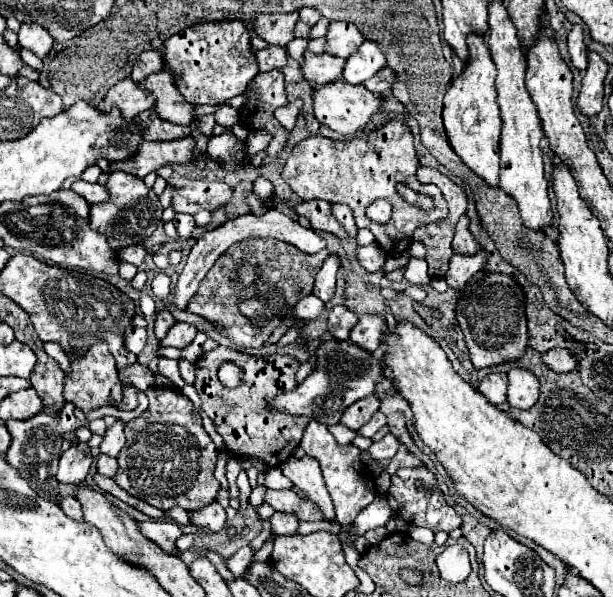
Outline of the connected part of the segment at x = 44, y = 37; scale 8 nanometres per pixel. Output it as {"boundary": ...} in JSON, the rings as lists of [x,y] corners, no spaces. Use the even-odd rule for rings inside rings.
{"boundary":[[[22,23],[18,31],[18,41],[22,47],[34,51],[34,55],[40,59],[44,59],[50,53],[52,43],[54,43],[50,33],[36,23]]]}

